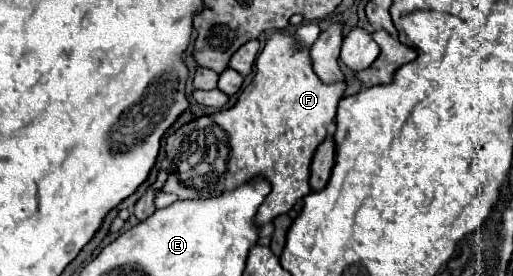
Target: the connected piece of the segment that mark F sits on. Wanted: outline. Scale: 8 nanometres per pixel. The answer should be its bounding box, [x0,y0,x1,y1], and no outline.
[166,22,347,226]

